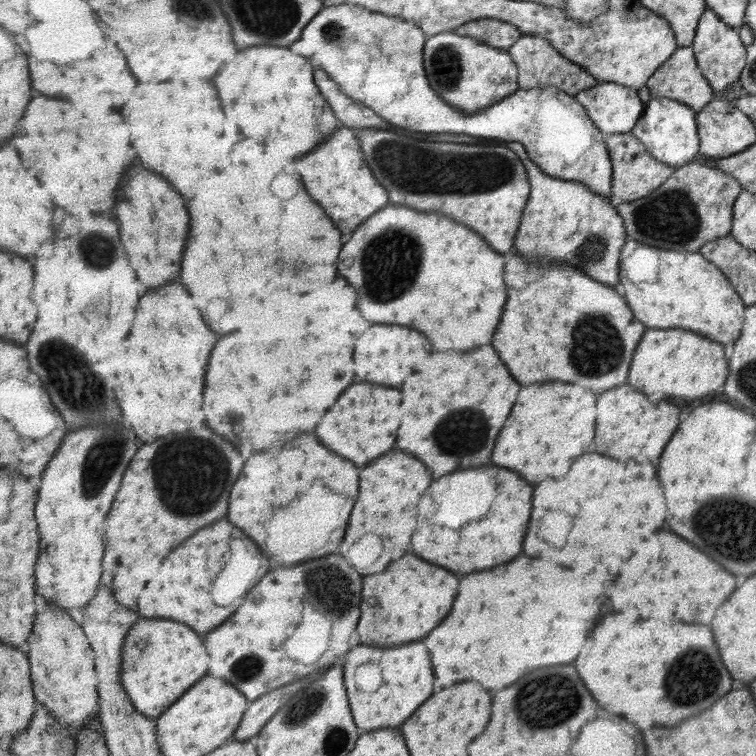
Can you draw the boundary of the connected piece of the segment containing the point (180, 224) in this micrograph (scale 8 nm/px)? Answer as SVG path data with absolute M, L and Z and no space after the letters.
M143 164L133 166L125 174L117 192L115 214L121 222L121 238L127 246L129 260L133 260L133 268L137 268L139 280L147 288L157 288L175 280L183 264L189 212L183 196L171 186L171 182L165 176L143 168Z

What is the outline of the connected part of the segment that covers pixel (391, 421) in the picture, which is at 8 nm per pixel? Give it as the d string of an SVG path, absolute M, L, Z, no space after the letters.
M371 382L353 384L341 400L325 414L325 420L317 426L317 434L329 448L341 452L341 456L353 460L357 466L365 466L371 460L383 456L387 450L397 446L401 426L405 422L403 394L395 388L385 388Z

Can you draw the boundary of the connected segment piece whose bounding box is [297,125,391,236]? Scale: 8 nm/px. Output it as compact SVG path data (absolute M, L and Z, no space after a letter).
M345 125L329 135L327 144L323 142L309 152L305 160L297 164L297 172L301 172L301 180L305 182L307 190L313 192L315 200L329 212L329 216L333 216L333 220L337 220L337 228L349 236L365 220L387 206L391 198L388 188L377 180L373 169L369 167L355 129Z

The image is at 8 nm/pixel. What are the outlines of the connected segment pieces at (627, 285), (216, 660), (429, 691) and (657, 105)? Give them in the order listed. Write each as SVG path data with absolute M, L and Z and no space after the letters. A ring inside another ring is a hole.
M631 238L621 247L621 260L631 256L631 252L639 246L655 250L659 264L657 280L653 284L631 284L629 278L621 276L625 300L629 300L629 308L637 312L637 320L649 324L649 328L683 328L701 336L709 336L721 344L734 342L738 338L746 306L715 265L709 263L698 251L669 252L667 249L665 252L663 248L653 248Z
M305 566L279 568L269 572L269 576L265 576L253 588L253 592L249 592L245 604L221 628L207 636L205 644L209 644L209 654L213 656L209 674L229 680L229 684L241 688L241 692L245 692L245 696L254 701L273 688L315 676L325 666L333 665L339 656L345 656L351 648L349 638L353 636L353 628L357 628L361 614L341 614L341 620L333 622L329 652L315 664L295 662L279 646L291 634L295 634L297 626L301 624L301 610L307 594L309 584L305 580Z
M411 642L399 648L373 648L373 646L357 646L349 652L347 664L345 664L345 686L349 688L349 700L353 704L353 714L359 724L359 728L365 730L377 730L385 726L401 726L411 714L435 692L435 672L433 662L427 646L423 642ZM375 662L385 672L385 684L369 694L357 688L355 674L361 664Z
M650 98L644 106L644 112L629 134L637 137L644 144L645 151L661 163L677 168L689 163L698 152L696 112L689 105L676 102L669 98Z

